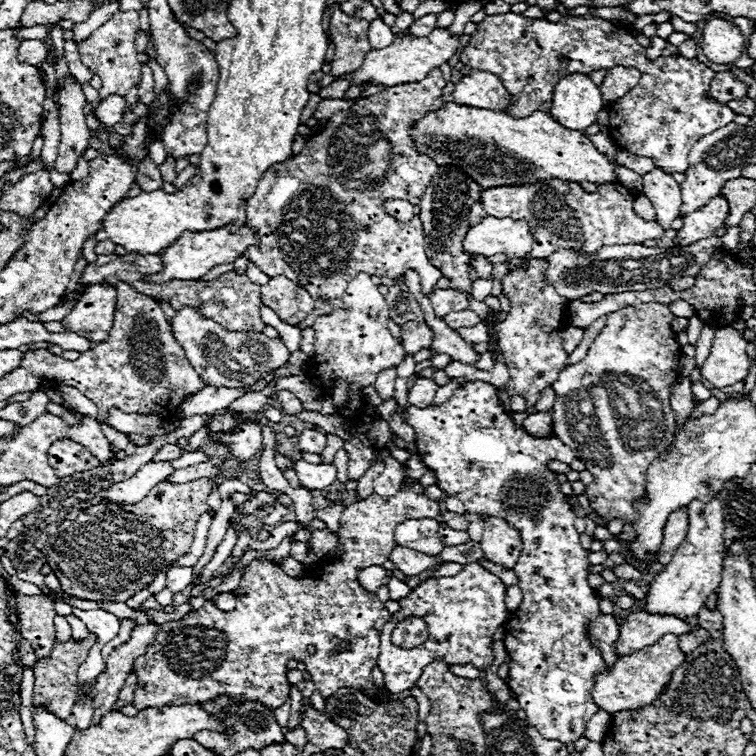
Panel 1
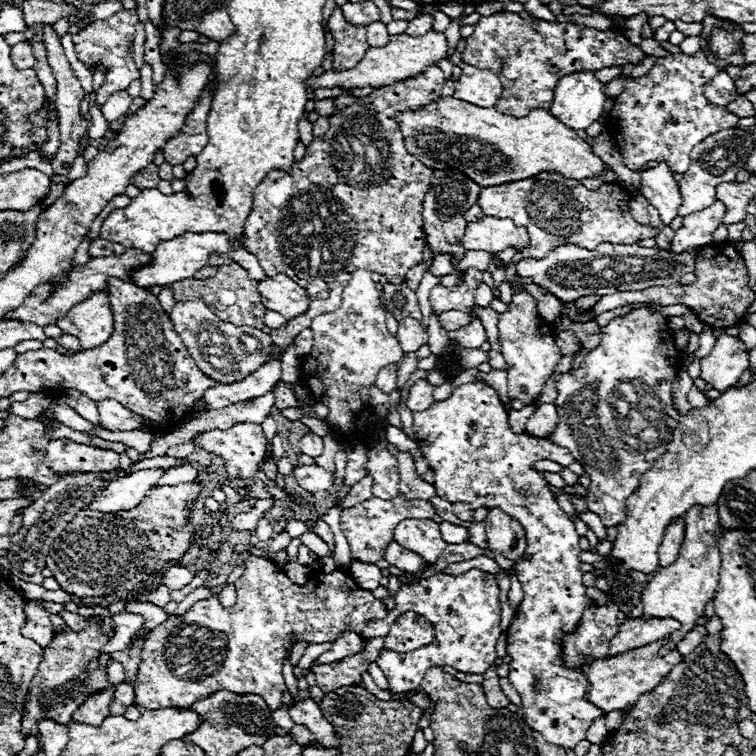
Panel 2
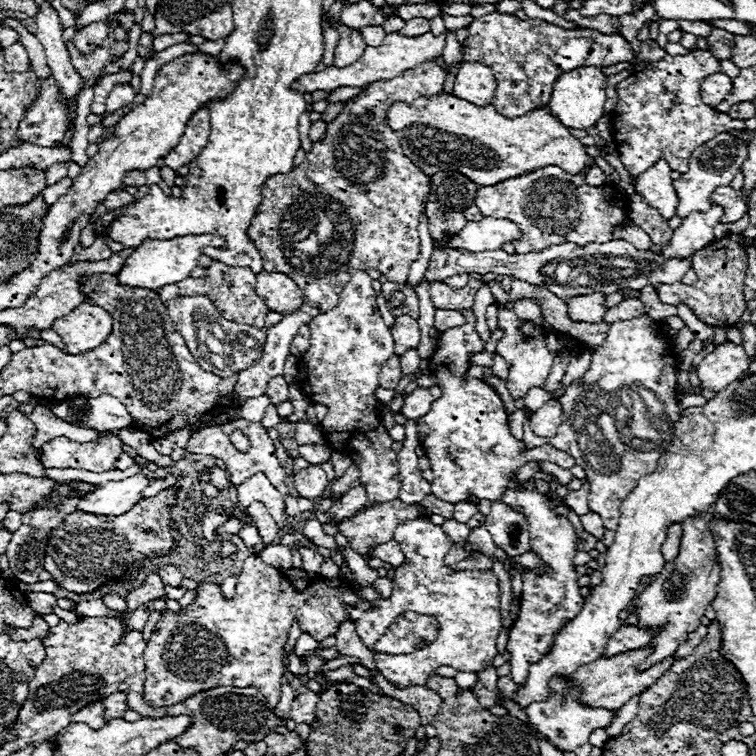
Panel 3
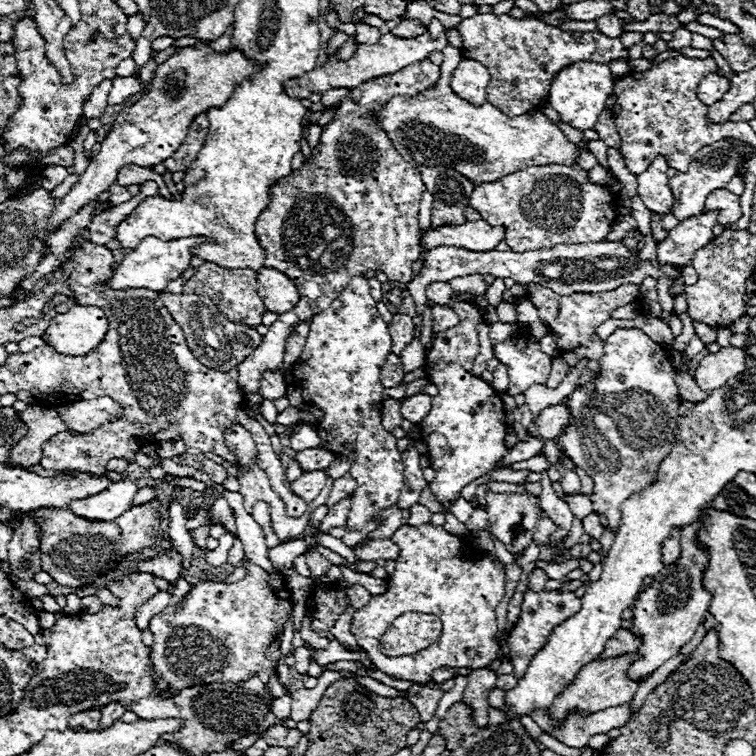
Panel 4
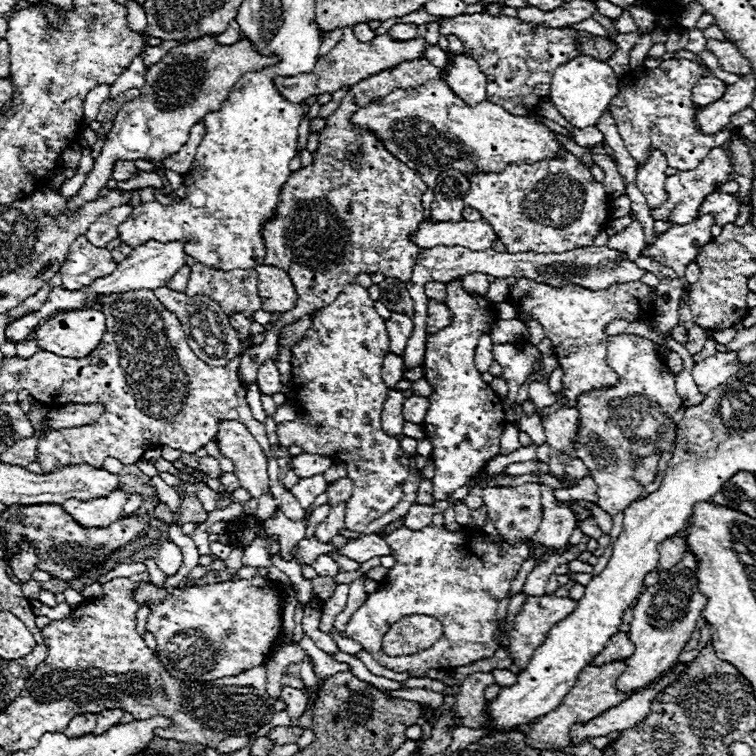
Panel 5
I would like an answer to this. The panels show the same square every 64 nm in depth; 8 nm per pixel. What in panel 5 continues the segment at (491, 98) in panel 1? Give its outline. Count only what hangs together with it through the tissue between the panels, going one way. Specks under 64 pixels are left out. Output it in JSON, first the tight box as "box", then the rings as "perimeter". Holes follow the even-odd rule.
{"box":[442,54,486,106],"perimeter":[[[456,54],[442,68],[442,78],[448,82],[450,90],[468,106],[476,106],[486,100],[486,78],[471,57]]]}

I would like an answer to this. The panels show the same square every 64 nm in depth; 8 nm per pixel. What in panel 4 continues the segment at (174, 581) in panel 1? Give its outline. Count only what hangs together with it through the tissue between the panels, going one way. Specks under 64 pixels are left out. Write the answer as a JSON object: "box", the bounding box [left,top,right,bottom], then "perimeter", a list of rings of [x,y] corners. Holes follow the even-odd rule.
{"box":[152,554,182,582],"perimeter":[[[160,554],[160,556],[152,558],[152,560],[154,560],[156,568],[160,568],[160,574],[158,574],[158,576],[166,578],[168,582],[174,582],[174,580],[180,576],[180,570],[182,570],[182,568],[180,568],[180,562],[178,562],[176,556]]]}

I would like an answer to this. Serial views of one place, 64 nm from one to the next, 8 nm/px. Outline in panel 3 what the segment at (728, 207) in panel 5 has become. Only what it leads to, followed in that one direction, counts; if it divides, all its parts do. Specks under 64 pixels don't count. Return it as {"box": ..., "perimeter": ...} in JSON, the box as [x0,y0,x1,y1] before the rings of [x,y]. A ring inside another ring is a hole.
{"box":[710,186,746,224],"perimeter":[[[730,186],[724,188],[716,188],[712,192],[710,204],[718,204],[724,208],[724,216],[722,216],[722,224],[730,224],[730,222],[738,222],[744,214],[746,214],[746,198],[742,192],[732,190]]]}

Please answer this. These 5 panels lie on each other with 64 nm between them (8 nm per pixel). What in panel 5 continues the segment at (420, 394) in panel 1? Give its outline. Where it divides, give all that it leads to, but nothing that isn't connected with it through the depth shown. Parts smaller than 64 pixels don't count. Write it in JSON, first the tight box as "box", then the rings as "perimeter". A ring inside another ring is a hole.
{"box":[402,396,428,424],"perimeter":[[[410,396],[402,404],[402,416],[406,422],[412,422],[412,424],[422,424],[426,410],[428,410],[428,398],[422,398],[422,396]]]}

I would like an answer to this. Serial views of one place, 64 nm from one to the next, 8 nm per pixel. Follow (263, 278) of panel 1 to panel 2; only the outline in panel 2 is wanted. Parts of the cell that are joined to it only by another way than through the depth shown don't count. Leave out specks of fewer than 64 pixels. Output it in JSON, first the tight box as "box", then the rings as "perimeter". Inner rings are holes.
{"box":[219,246,266,282],"perimeter":[[[242,246],[236,251],[219,254],[219,256],[228,260],[234,260],[234,262],[240,264],[242,268],[246,268],[246,270],[250,272],[250,276],[252,276],[254,280],[258,280],[258,282],[260,282],[262,278],[266,278],[266,274],[262,272],[262,266],[260,266],[260,262],[258,262],[258,258],[256,258],[252,252],[248,252],[245,246]]]}

